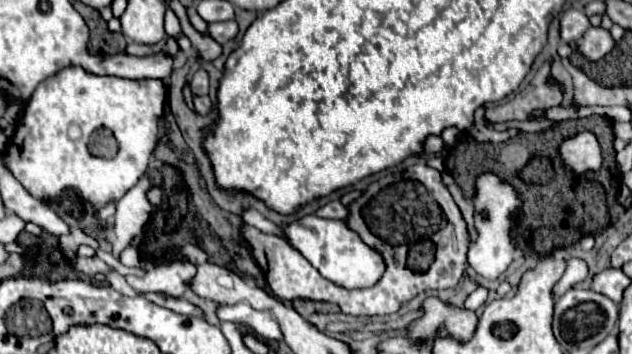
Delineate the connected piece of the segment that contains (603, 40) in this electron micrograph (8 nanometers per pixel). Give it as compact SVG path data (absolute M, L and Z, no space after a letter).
M598 26L598 28L588 28L586 34L572 46L578 48L588 60L600 60L616 46L616 42L606 28Z

